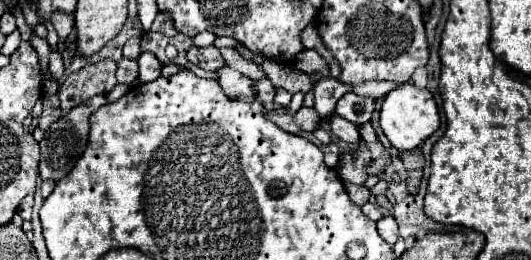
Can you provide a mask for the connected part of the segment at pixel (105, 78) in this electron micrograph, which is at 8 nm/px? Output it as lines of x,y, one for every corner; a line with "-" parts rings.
101,60
97,64
87,64
79,72
69,74
65,84
59,88
59,100
61,110
67,114
81,102
97,96
97,94
109,94
117,80
115,80
117,64
113,60

